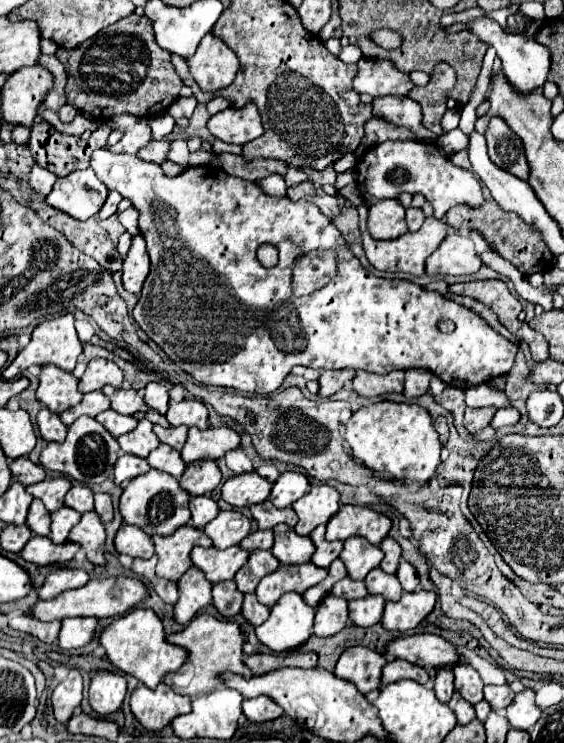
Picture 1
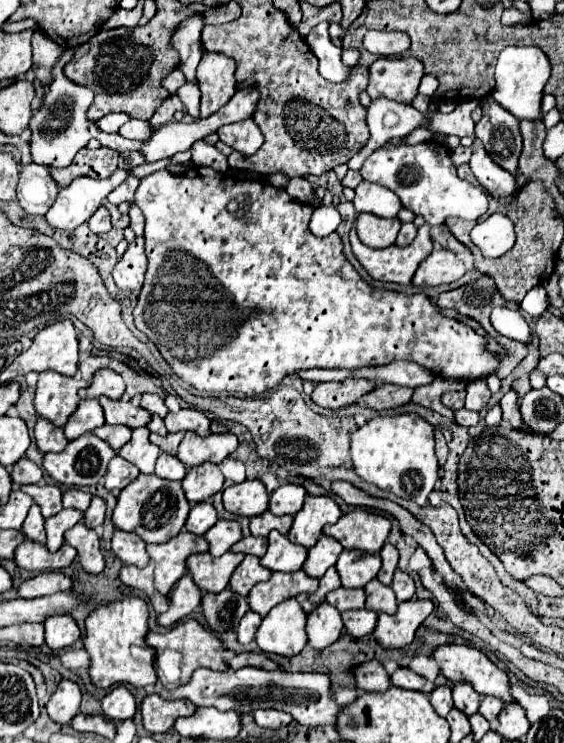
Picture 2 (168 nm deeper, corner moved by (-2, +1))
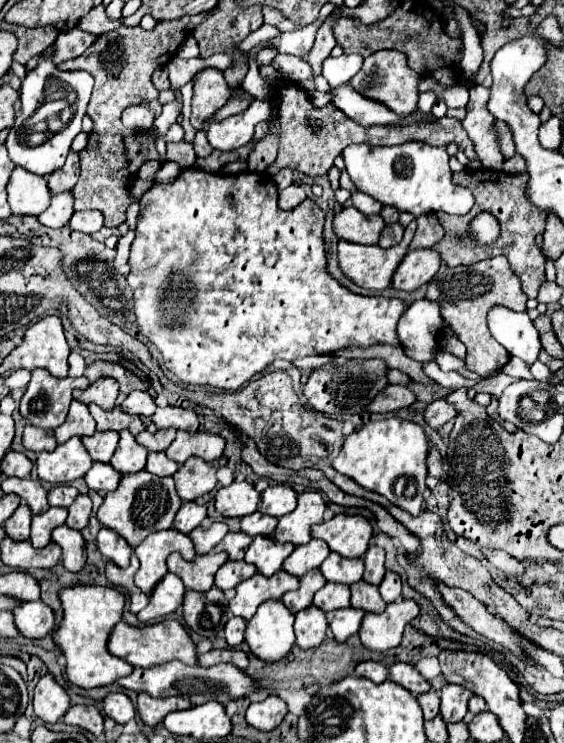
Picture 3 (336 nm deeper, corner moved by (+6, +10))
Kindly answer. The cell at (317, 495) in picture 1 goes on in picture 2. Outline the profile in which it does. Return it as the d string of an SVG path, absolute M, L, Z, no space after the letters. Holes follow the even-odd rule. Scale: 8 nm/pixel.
M307 495L303 509L295 515L293 527L289 529L287 537L293 543L299 543L303 547L313 547L317 539L321 537L321 531L327 523L335 523L341 517L339 505L333 501L333 497L327 495Z

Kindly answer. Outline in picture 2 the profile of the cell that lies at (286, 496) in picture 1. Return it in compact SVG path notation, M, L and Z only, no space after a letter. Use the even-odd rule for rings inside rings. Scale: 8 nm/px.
M285 483L271 493L269 509L273 515L295 515L305 501L305 487L299 483Z

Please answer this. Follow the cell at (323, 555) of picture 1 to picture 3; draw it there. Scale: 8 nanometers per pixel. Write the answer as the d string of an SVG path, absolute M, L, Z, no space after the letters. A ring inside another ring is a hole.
M313 538L309 544L297 546L297 548L291 552L291 556L285 558L283 570L287 570L289 574L301 578L301 576L305 576L309 570L319 568L321 562L329 556L329 552L331 552L331 550L329 550L327 544L323 544L323 542L319 542L317 538Z

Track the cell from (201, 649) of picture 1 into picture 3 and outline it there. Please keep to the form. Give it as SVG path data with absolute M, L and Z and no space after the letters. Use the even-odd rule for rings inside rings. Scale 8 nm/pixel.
M165 620L165 622L157 622L153 626L129 626L125 622L119 622L119 626L115 626L111 630L109 642L107 642L107 650L117 656L127 660L133 666L155 666L155 664L163 664L163 662L171 662L171 660L179 660L183 664L197 664L197 654L195 654L195 644L189 638L187 630L177 622L177 620Z

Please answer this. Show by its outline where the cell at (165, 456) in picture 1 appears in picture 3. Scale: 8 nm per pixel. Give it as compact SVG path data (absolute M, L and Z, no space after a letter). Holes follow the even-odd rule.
M149 454L145 470L155 476L173 476L177 472L177 464L171 462L165 454Z

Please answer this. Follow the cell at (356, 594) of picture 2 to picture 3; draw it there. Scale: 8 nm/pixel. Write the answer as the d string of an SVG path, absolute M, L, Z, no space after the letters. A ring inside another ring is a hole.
M325 584L321 590L315 592L315 598L313 598L313 606L321 608L323 612L329 612L329 610L339 610L339 608L347 608L349 606L349 588L343 586L343 584Z

